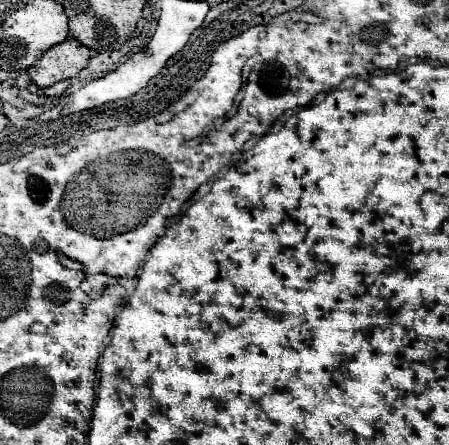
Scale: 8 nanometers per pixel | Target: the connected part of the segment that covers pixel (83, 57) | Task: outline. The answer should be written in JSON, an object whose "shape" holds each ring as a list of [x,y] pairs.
{"shape":[[[68,37],[64,43],[46,51],[30,69],[30,77],[38,87],[50,87],[58,81],[72,79],[78,75],[90,59],[90,49],[84,47],[74,37]]]}

